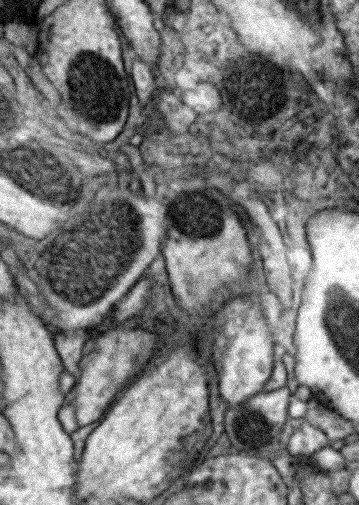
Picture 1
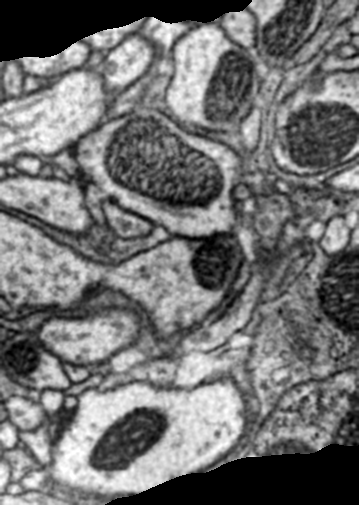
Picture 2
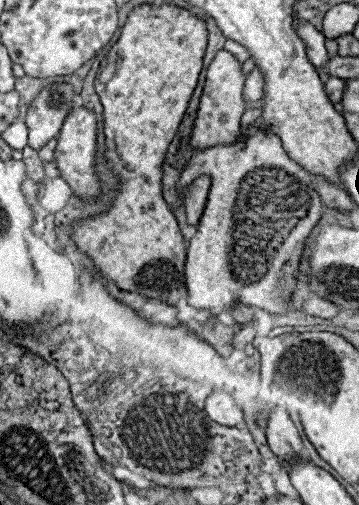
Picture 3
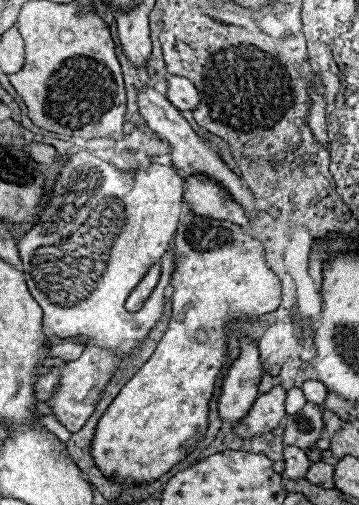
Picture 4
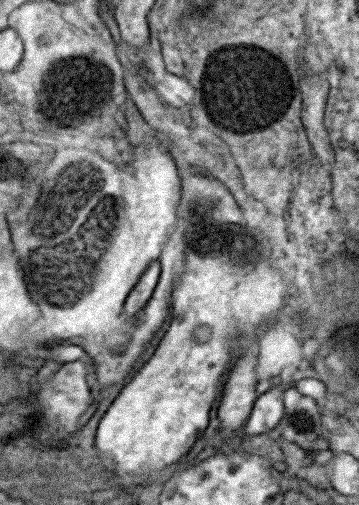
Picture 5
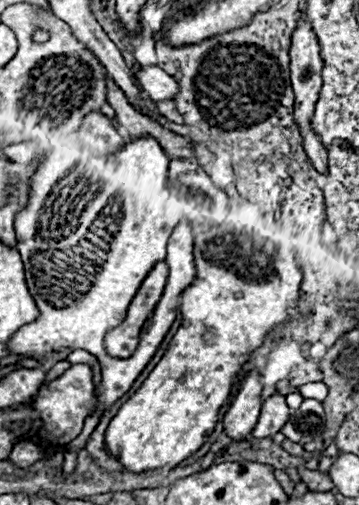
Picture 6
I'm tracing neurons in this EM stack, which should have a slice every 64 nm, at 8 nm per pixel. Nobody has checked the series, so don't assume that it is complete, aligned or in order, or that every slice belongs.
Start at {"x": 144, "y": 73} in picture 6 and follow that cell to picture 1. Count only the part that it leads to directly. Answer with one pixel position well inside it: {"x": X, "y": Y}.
{"x": 205, "y": 100}

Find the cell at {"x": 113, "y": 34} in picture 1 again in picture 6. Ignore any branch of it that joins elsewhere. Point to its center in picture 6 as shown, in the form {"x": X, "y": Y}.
{"x": 50, "y": 86}

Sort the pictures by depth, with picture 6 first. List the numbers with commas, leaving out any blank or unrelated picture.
6, 5, 4, 3, 2, 1

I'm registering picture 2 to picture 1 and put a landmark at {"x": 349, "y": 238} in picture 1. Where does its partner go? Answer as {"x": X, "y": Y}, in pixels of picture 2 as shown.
{"x": 228, "y": 416}

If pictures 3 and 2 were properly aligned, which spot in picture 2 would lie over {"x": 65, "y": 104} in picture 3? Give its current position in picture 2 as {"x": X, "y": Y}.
{"x": 27, "y": 347}

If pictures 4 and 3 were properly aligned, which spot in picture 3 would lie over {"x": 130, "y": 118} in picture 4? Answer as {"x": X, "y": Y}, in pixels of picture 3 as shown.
{"x": 256, "y": 365}

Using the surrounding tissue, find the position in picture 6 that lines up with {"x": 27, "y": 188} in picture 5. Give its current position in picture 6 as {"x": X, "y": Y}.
{"x": 34, "y": 191}

